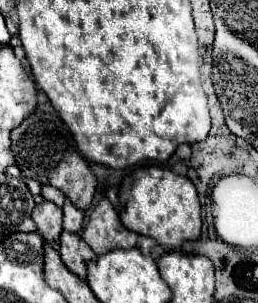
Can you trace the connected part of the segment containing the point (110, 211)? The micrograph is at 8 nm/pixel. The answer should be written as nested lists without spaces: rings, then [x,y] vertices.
[[[101,199],[93,209],[81,237],[97,255],[103,255],[113,249],[133,249],[139,235],[121,225],[109,199]]]

